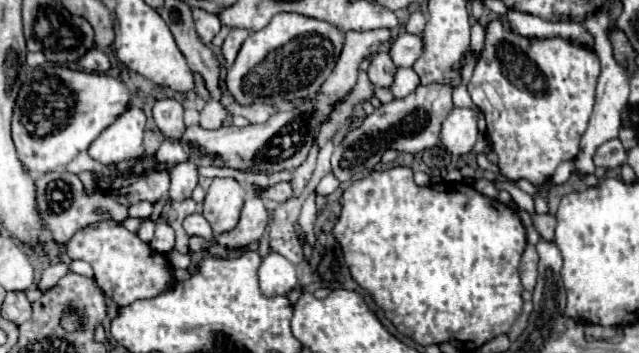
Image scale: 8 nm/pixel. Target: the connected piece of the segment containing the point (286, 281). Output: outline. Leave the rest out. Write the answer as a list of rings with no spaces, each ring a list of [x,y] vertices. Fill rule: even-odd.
[[[270,252],[258,268],[258,282],[262,296],[286,296],[292,288],[298,286],[296,266],[290,264],[284,256]]]

